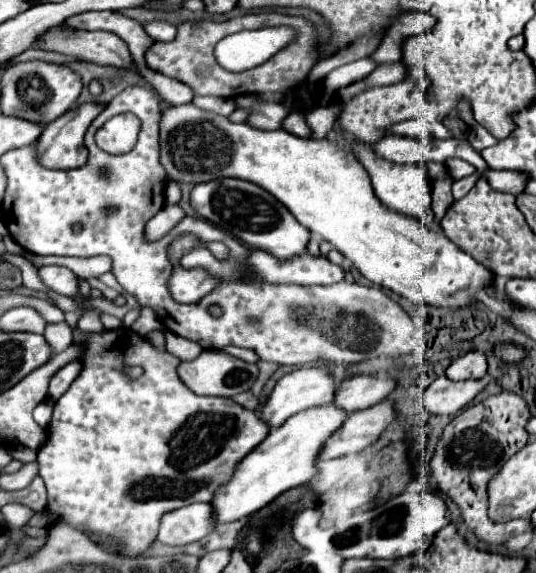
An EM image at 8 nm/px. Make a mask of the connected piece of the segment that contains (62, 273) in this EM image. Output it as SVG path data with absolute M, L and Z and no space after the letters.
M46 266L38 269L43 283L56 293L74 298L79 295L78 278L66 267Z

